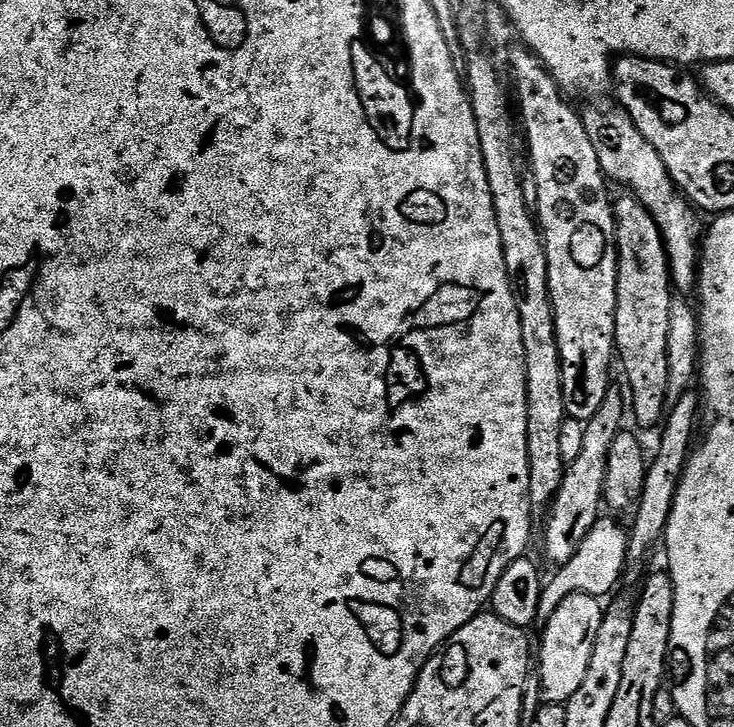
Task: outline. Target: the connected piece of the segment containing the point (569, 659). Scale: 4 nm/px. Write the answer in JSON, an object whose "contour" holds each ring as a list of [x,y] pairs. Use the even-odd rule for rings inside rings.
{"contour":[[[567,596],[554,610],[552,617],[543,625],[544,637],[540,640],[540,694],[549,704],[567,704],[569,698],[582,686],[582,678],[586,678],[586,666],[590,666],[590,654],[594,650],[594,638],[598,638],[598,626],[602,626],[604,608],[601,601],[594,596]]]}

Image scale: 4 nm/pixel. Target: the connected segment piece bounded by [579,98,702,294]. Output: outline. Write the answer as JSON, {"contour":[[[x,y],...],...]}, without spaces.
{"contour":[[[609,98],[601,104],[592,104],[589,108],[581,107],[579,109],[580,121],[582,126],[586,126],[586,134],[593,144],[594,150],[598,154],[598,162],[602,166],[605,177],[609,181],[621,180],[625,184],[627,191],[640,201],[640,205],[646,209],[654,218],[654,222],[660,228],[660,237],[664,240],[664,253],[668,256],[668,275],[672,277],[672,286],[677,293],[688,294],[688,292],[697,287],[698,284],[698,257],[702,251],[702,224],[697,209],[682,195],[675,182],[670,178],[666,170],[666,162],[662,162],[662,154],[642,138],[638,126],[630,118],[630,114],[621,108],[615,99]]]}

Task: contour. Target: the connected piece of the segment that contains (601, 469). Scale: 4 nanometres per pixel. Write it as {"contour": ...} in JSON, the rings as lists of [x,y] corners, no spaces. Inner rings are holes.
{"contour":[[[613,384],[606,392],[606,399],[601,409],[585,421],[585,440],[582,441],[582,451],[574,463],[567,467],[562,486],[554,500],[549,505],[544,534],[544,548],[547,556],[555,565],[569,561],[577,552],[586,534],[599,519],[599,508],[602,508],[605,482],[606,458],[609,456],[610,445],[623,429],[622,420],[626,416],[626,396],[619,385]]]}

